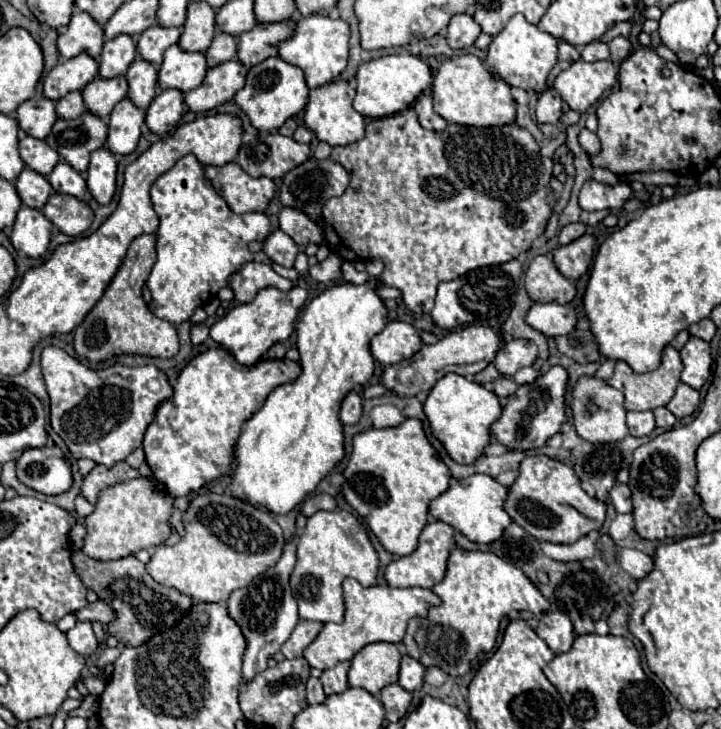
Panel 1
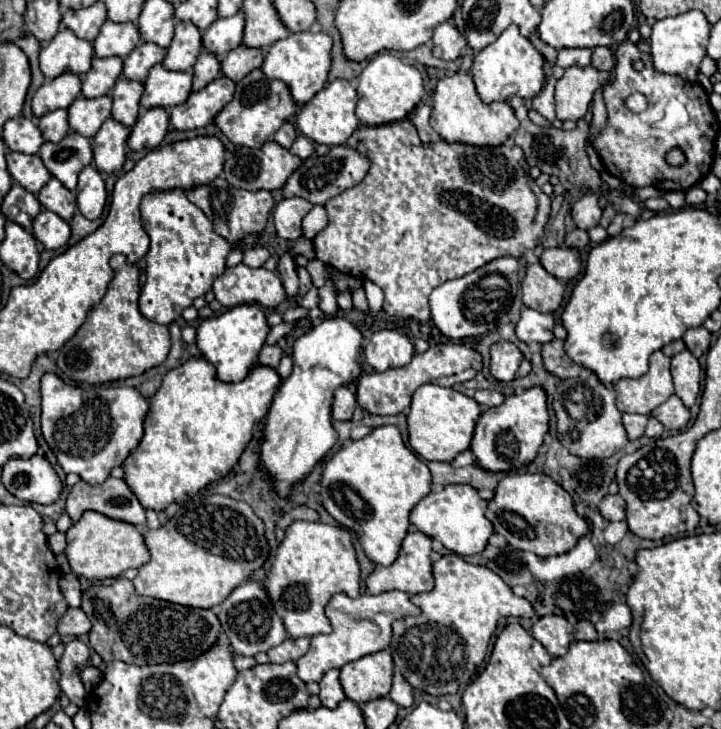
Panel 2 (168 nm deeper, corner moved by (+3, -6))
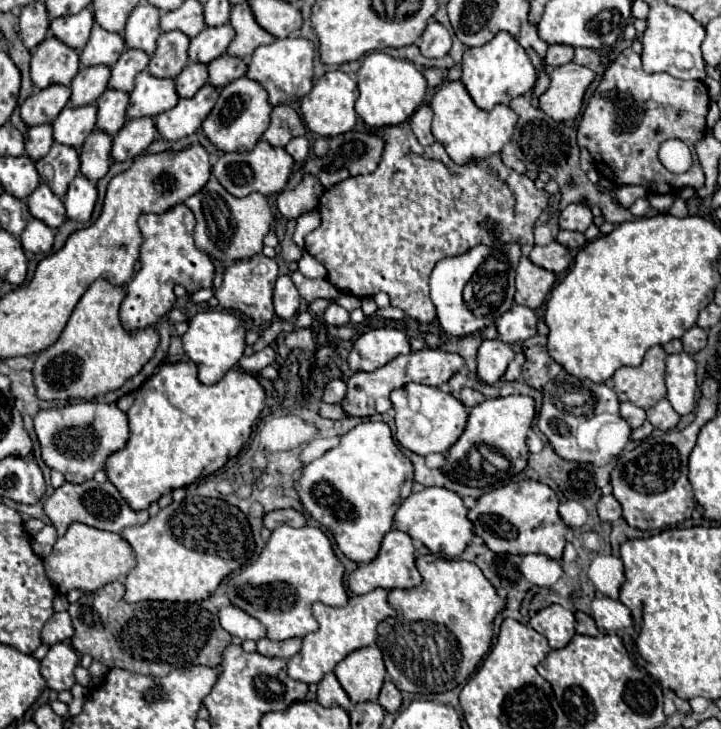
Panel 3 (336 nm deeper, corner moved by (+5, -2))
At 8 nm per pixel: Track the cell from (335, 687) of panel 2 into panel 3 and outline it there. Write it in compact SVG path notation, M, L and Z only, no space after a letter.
M333 672L325 674L323 680L319 682L319 690L317 690L317 702L325 708L331 708L331 706L341 706L345 710L349 710L353 704L349 700L349 696L345 694L345 690L341 688L337 676Z

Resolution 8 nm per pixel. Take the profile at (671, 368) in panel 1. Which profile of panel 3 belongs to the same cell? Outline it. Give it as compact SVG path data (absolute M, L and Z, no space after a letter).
M651 346L637 368L619 368L613 374L615 392L621 402L631 402L639 408L649 408L667 396L665 386L667 354L661 346Z

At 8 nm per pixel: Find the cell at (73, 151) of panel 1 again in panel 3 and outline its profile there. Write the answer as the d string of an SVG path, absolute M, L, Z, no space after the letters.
M53 144L51 150L35 162L39 176L43 182L47 182L51 186L51 190L55 190L55 194L65 196L67 194L67 186L69 182L77 176L81 160L79 160L79 152L73 146L65 146L65 144Z

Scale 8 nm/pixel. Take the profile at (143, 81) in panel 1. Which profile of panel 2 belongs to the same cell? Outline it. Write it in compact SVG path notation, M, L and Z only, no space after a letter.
M119 78L113 92L111 92L111 98L113 98L111 118L121 122L123 126L131 128L139 116L141 94L143 94L141 82L131 82L131 80Z

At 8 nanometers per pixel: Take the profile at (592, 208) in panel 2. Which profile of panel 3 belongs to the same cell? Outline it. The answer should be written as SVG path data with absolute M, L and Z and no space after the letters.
M569 204L559 216L559 226L563 230L585 232L591 224L593 224L593 214L591 214L589 206L585 206L585 204Z

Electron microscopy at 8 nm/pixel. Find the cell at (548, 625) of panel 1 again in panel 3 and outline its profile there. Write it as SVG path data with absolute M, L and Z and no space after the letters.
M559 604L539 610L529 620L529 626L543 634L549 640L551 648L563 648L575 636L575 616Z

